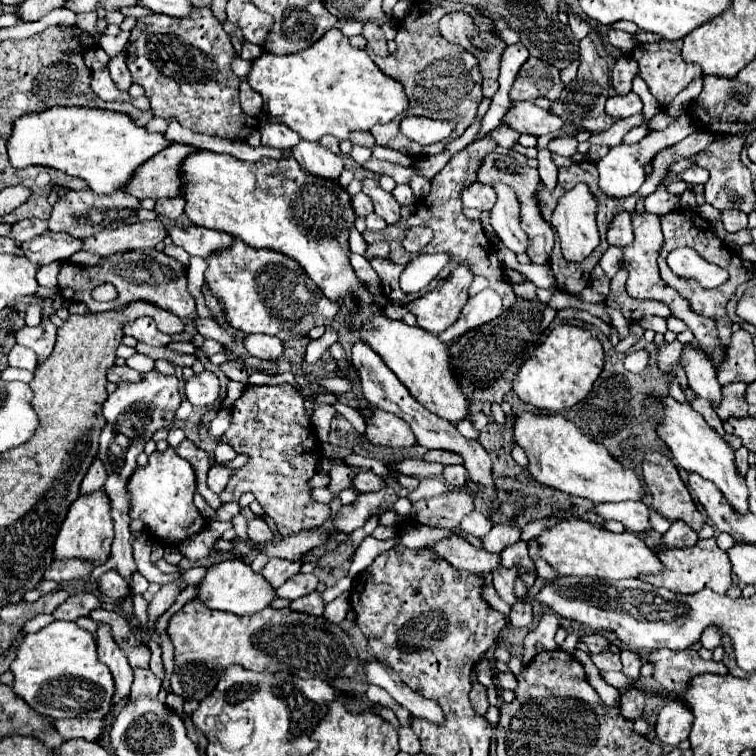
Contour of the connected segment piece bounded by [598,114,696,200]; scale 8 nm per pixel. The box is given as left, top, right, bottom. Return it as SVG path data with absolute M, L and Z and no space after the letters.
M682 114L676 118L676 122L672 122L668 128L664 130L652 130L644 140L636 142L636 144L618 144L614 146L600 162L598 162L598 172L600 172L600 178L598 178L598 188L604 196L608 198L628 198L632 194L638 192L638 188L642 186L644 182L644 166L650 162L652 156L656 156L660 150L664 150L666 146L674 146L678 144L680 140L684 140L688 134L692 134L696 128L690 120L688 114Z

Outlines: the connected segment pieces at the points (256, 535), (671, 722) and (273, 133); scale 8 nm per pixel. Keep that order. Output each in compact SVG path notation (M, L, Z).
M260 518L248 520L248 530L246 532L248 532L248 538L254 540L254 542L264 542L264 540L270 540L274 536L270 526Z
M670 700L668 704L664 704L664 708L656 718L656 738L662 744L676 746L688 738L690 724L692 712L688 712L684 704L676 704L676 700Z
M268 122L260 132L262 132L262 146L292 150L300 142L300 136L296 132L292 132L290 128L282 128L280 124L272 124L272 122Z

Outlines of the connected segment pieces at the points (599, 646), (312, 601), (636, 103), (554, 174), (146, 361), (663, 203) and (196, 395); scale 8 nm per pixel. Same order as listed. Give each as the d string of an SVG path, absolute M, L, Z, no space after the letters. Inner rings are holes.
M599 633L587 634L582 638L585 641L590 654L596 655L604 650L608 650L608 640L604 636L600 636Z
M312 592L312 594L308 594L308 596L302 596L302 598L294 600L294 602L290 602L288 608L294 610L294 612L310 614L310 616L322 616L322 612L324 612L324 602L322 602L322 598L320 598L318 592Z
M630 92L628 96L610 96L606 102L606 114L612 120L622 120L628 116L634 116L642 110L642 100Z
M538 148L538 174L540 174L540 180L548 186L548 190L554 190L556 182L558 182L558 168L552 160L552 154L548 148Z
M134 354L126 360L126 364L138 372L150 372L154 368L154 360L148 358L148 356L142 356L142 354Z
M656 190L654 194L650 194L650 196L644 200L646 210L652 212L652 214L658 214L658 216L676 210L678 204L680 204L680 198L668 194L666 190Z
M204 370L202 374L194 374L186 380L184 394L194 406L212 406L220 398L220 384L214 372Z

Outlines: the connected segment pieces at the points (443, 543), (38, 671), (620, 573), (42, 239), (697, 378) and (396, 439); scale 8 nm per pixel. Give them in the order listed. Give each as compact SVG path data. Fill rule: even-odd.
M448 536L432 546L426 546L432 554L448 560L458 570L468 570L472 574L486 574L494 572L500 566L500 556L484 552L482 548L470 546L460 536Z
M52 622L36 634L26 634L10 664L14 692L42 716L102 718L112 706L112 674L98 662L96 642L76 622Z
M564 518L558 524L544 530L538 538L540 558L544 558L558 574L564 576L596 576L606 580L638 578L644 572L662 572L660 560L652 548L648 548L636 534L614 534L604 528L592 526L578 518Z
M44 232L36 236L36 240L24 242L22 246L24 256L28 256L30 262L44 266L56 260L68 260L74 252L80 250L80 240L68 236L66 232Z
M698 342L684 344L682 354L680 354L680 364L684 366L690 388L698 396L706 398L708 402L718 404L722 392L720 392L720 384L716 380L716 366L712 366L712 360L700 348Z
M370 408L370 416L364 418L366 430L364 430L364 440L376 446L392 446L392 448L410 448L416 444L416 438L412 436L412 430L404 420L398 416L392 416L384 412L382 408Z

